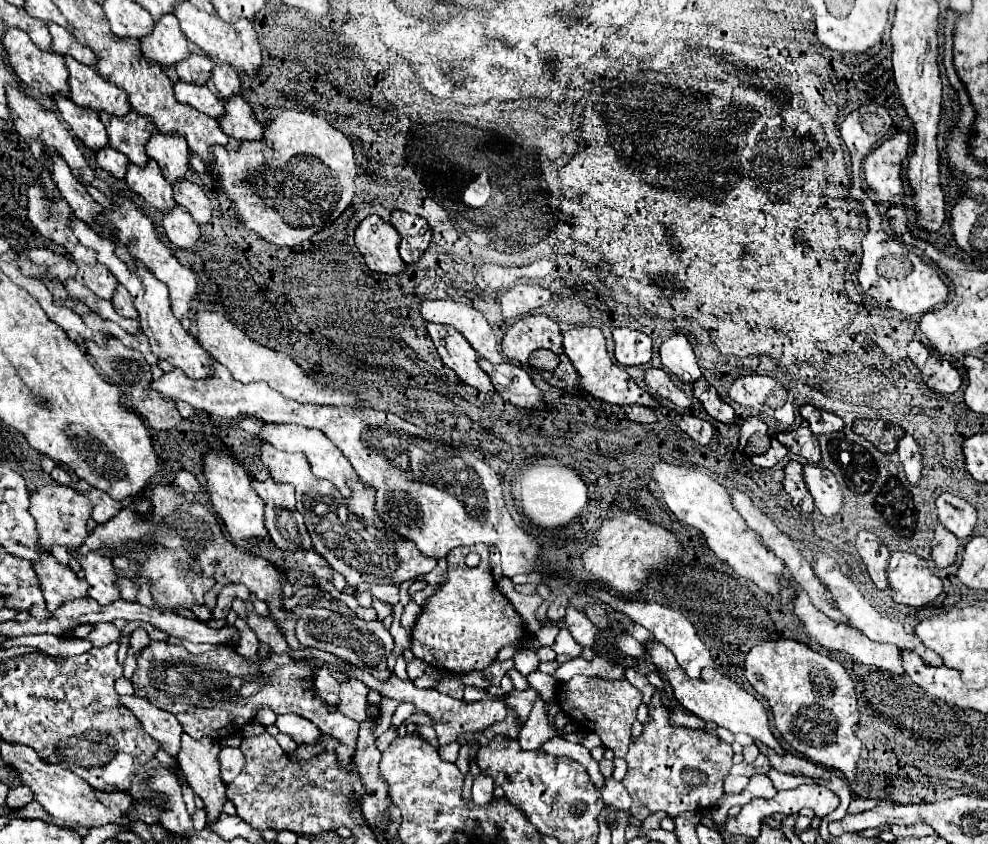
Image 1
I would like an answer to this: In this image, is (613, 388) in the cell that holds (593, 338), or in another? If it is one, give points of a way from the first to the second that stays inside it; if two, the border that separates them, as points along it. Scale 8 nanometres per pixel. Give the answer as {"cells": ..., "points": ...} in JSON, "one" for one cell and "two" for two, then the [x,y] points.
{"cells":"one","points":[[592,377]]}

